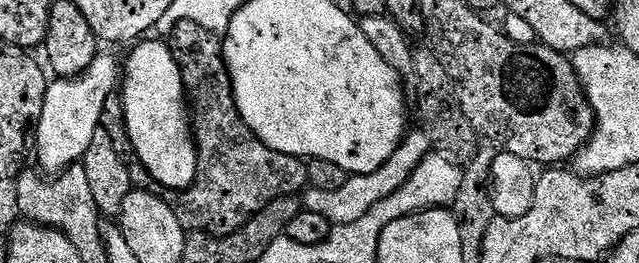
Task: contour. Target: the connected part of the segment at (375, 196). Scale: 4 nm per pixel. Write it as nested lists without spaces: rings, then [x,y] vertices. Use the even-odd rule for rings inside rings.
[[[420,129],[407,130],[396,153],[392,153],[392,157],[388,157],[388,161],[384,161],[380,169],[363,175],[350,175],[344,181],[344,185],[340,185],[340,189],[335,191],[310,187],[304,195],[305,210],[320,213],[320,217],[328,217],[330,224],[336,227],[358,221],[360,217],[364,217],[364,213],[368,213],[368,209],[372,209],[372,205],[376,205],[376,201],[384,201],[384,197],[396,193],[396,189],[400,189],[400,185],[404,185],[404,181],[408,181],[408,177],[416,173],[416,165],[420,165],[420,161],[424,161],[424,157],[431,154],[428,133]]]

